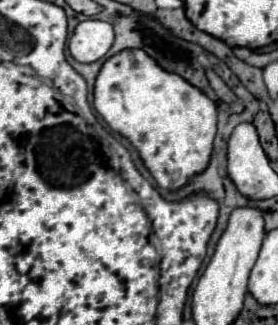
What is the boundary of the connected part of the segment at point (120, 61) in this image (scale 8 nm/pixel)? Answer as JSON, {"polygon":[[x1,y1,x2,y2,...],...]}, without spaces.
{"polygon":[[124,49,104,61,94,83,94,107,116,133,126,137,138,149,144,165,162,189,178,189,188,177,206,169,216,135,216,103,184,77,164,71,146,51]]}

